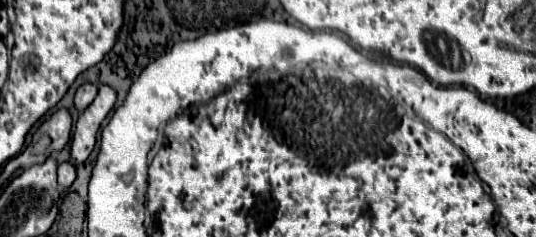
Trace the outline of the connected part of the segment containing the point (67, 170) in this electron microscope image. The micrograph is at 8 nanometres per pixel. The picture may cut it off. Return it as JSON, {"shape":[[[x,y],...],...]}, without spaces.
{"shape":[[[61,163],[57,173],[59,173],[59,185],[61,185],[61,189],[69,189],[73,185],[75,177],[77,177],[75,175],[75,167],[71,163]]]}

